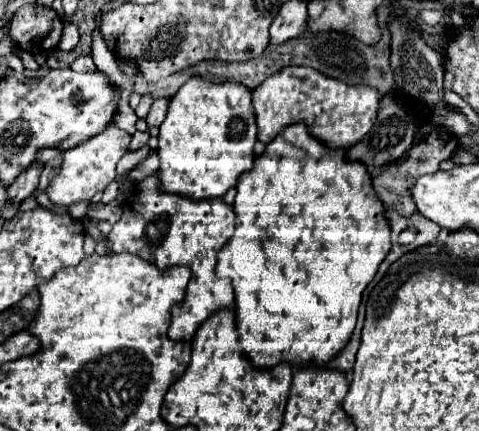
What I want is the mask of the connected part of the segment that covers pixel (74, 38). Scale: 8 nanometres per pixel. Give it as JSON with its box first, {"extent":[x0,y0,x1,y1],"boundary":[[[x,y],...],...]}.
{"extent":[59,20,79,50],"boundary":[[[63,20],[63,36],[61,36],[61,42],[59,42],[59,48],[61,50],[73,50],[79,42],[79,32],[77,32],[77,26],[73,22],[65,22]]]}

